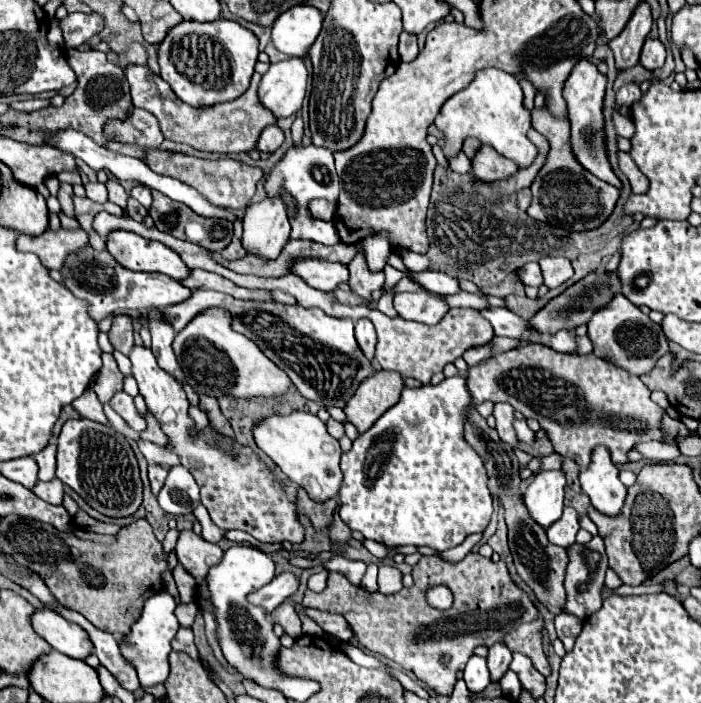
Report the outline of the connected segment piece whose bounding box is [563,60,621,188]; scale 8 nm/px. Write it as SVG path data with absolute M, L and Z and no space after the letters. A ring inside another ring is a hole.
M579 60L579 64L575 64L575 68L571 70L571 74L567 78L567 84L563 86L563 98L565 98L567 106L569 106L571 146L573 146L573 152L577 156L577 160L583 164L583 168L587 168L597 178L621 188L621 182L613 174L613 170L611 170L611 166L607 162L607 154L605 154L603 114L601 114L605 86L607 86L607 78L597 70L597 66L593 62L589 62L589 60Z

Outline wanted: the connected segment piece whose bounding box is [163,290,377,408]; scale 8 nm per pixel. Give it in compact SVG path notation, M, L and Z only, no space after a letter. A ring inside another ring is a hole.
M195 290L189 300L167 306L163 312L173 322L175 332L181 332L193 320L193 316L203 312L203 308L227 308L233 316L233 328L255 340L261 352L283 372L287 372L297 390L321 406L343 408L357 386L377 372L377 366L363 356L363 350L355 340L353 320L331 318L319 308L303 308L299 304L285 306L279 302L237 300L213 290Z

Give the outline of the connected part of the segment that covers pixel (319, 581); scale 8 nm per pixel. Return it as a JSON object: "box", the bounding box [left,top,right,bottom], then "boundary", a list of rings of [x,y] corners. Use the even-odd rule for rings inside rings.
{"box":[307,568,329,592],"boundary":[[[323,568],[319,574],[313,574],[313,576],[309,578],[309,582],[307,582],[309,590],[321,592],[321,590],[325,588],[325,582],[327,582],[327,574],[329,574],[329,570],[327,570],[327,568]]]}

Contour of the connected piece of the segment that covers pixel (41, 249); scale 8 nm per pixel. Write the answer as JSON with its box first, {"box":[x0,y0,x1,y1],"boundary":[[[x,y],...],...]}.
{"box":[17,228,89,270],"boundary":[[[51,228],[43,236],[23,236],[17,238],[17,246],[27,252],[33,252],[41,258],[41,262],[51,270],[61,270],[65,266],[65,258],[73,252],[79,252],[89,242],[85,230],[65,230],[53,232]]]}

